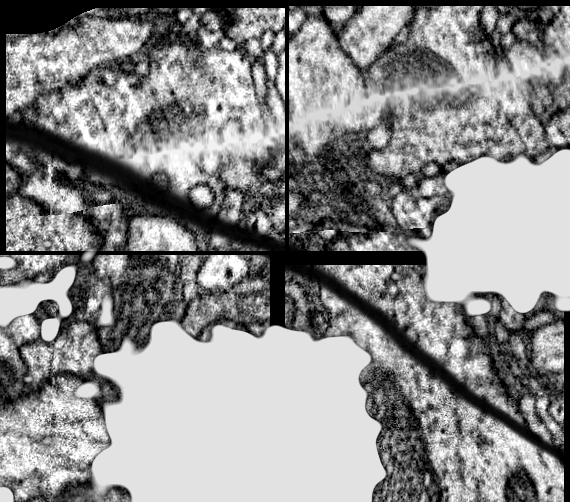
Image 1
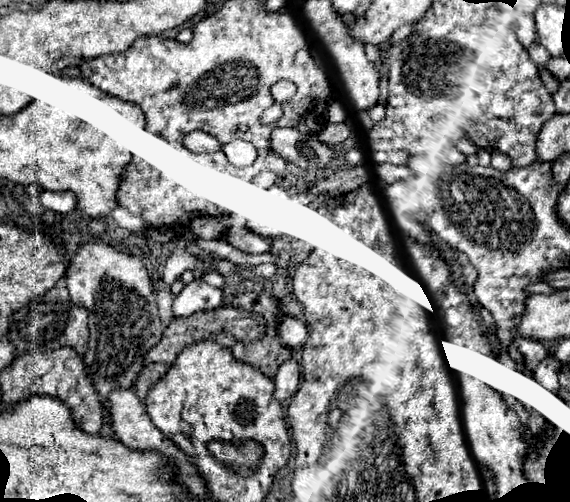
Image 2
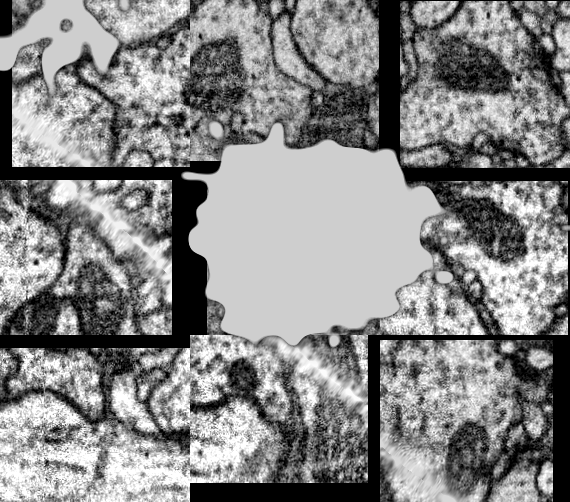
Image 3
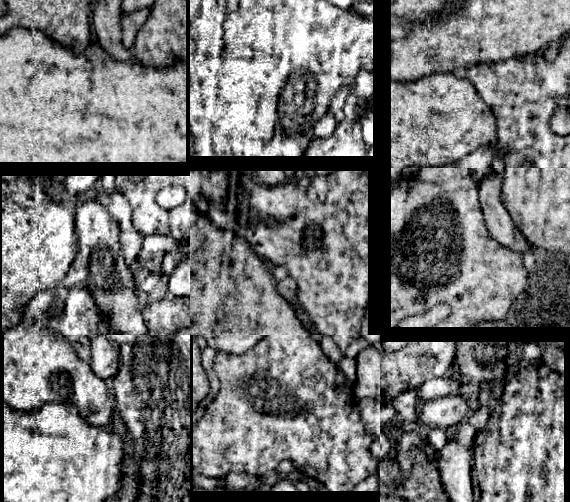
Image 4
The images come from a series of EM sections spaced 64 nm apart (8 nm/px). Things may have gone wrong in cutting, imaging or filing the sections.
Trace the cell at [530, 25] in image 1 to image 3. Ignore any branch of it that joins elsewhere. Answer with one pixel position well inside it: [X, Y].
[569, 9]

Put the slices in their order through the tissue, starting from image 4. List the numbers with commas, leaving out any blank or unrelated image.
4, 3, 2, 1

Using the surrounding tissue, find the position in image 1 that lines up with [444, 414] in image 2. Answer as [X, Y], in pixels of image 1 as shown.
[458, 409]

